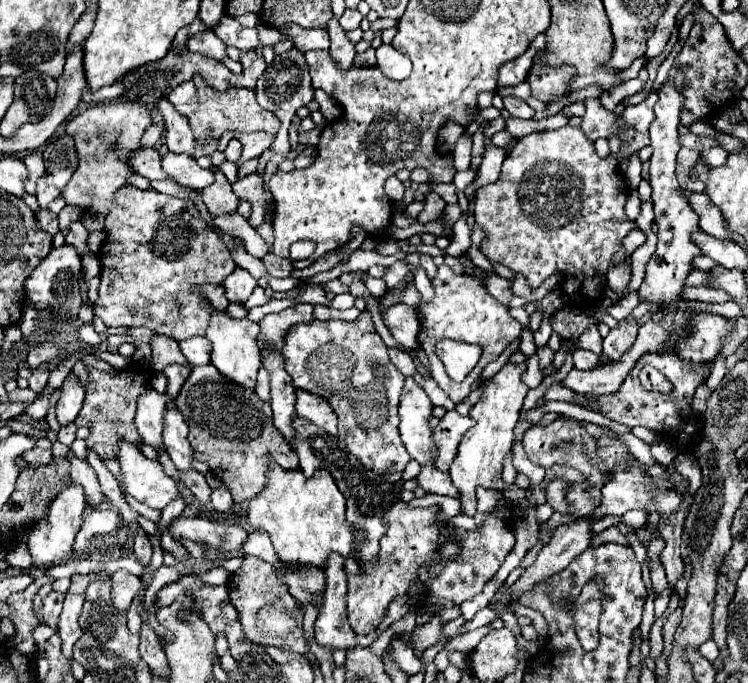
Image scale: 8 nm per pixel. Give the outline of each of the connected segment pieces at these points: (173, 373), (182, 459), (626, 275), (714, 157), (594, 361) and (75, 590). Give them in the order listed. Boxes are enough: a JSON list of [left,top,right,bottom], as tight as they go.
[[162,364,190,398],[164,408,194,472],[606,264,630,298],[700,146,728,166],[572,350,598,370],[70,574,94,594]]

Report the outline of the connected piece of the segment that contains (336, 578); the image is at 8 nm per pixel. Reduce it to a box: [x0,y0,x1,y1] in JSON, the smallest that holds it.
[314,554,378,648]

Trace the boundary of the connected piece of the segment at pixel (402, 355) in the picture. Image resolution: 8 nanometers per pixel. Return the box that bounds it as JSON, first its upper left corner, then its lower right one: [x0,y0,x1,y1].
[388,348,416,376]

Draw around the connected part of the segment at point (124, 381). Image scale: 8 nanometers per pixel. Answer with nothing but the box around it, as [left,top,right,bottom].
[74,360,154,460]

